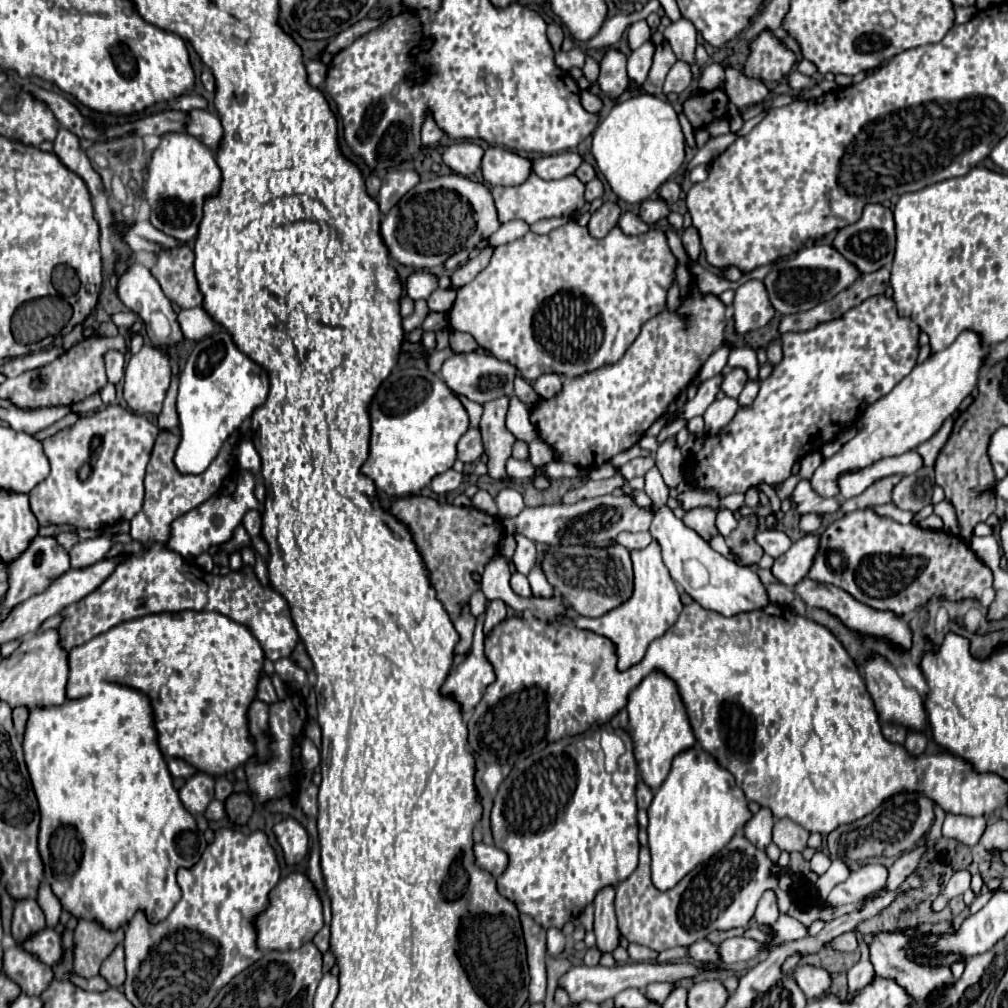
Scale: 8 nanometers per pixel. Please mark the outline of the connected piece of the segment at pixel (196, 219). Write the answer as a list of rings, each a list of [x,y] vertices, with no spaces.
[[[187,132],[165,134],[149,160],[145,174],[145,198],[151,206],[151,224],[181,242],[193,240],[199,230],[203,202],[217,194],[219,186],[221,170],[215,162],[213,150]]]

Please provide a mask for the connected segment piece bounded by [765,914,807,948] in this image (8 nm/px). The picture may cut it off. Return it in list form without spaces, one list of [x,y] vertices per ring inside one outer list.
[[[787,914],[779,916],[779,920],[773,924],[773,930],[777,932],[773,936],[773,944],[765,944],[765,948],[775,948],[775,946],[779,946],[783,942],[801,940],[801,938],[807,936],[807,928],[801,922],[797,922],[795,918],[787,916]]]

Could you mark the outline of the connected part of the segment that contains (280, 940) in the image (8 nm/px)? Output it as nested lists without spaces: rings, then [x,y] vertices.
[[[293,872],[279,880],[279,884],[269,892],[269,906],[257,914],[257,948],[259,950],[297,950],[323,928],[323,908],[311,880]]]

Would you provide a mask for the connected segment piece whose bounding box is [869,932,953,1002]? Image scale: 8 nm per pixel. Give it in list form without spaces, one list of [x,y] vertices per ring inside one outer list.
[[[879,932],[873,936],[873,940],[869,942],[869,960],[875,966],[877,976],[881,978],[893,978],[893,982],[897,982],[903,990],[909,990],[909,994],[913,994],[915,1000],[925,1000],[925,996],[929,996],[931,992],[935,992],[941,986],[947,986],[953,982],[953,974],[949,970],[949,966],[923,966],[919,962],[915,962],[913,958],[907,956],[907,952],[903,950],[903,946],[907,944],[907,936],[903,934],[895,934],[895,932]]]

